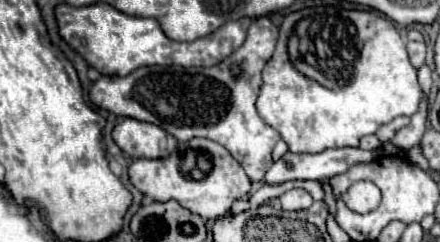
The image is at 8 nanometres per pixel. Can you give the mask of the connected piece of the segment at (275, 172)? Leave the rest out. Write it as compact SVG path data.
M354 147L326 149L322 153L286 153L266 171L266 183L280 185L292 179L324 181L348 171L356 163L370 163L380 157L380 151L364 151Z

